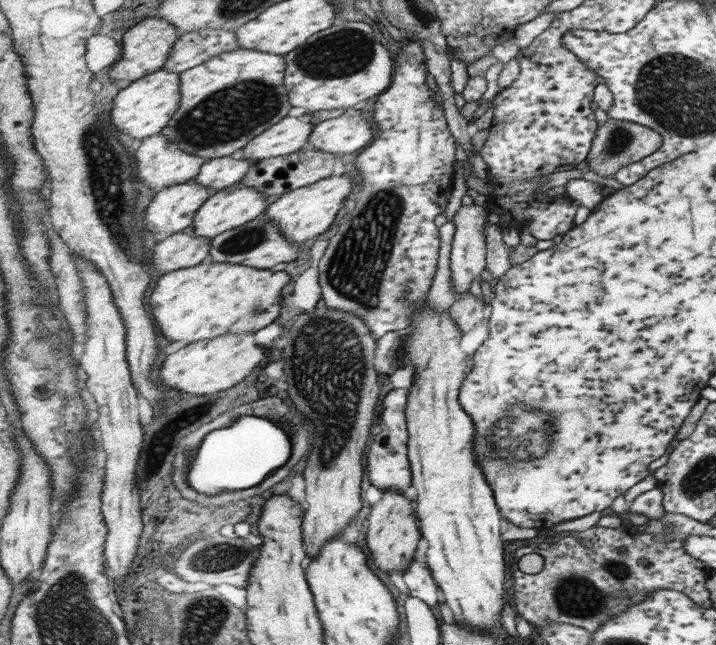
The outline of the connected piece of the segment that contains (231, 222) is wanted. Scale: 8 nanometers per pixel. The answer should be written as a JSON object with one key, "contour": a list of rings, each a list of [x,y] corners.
{"contour":[[[243,184],[231,186],[217,193],[201,206],[195,215],[193,228],[197,235],[214,239],[226,230],[252,222],[270,208],[263,192]]]}

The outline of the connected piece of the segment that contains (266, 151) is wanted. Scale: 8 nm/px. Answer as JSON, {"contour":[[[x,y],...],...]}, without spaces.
{"contour":[[[311,112],[297,117],[285,117],[263,134],[253,138],[238,155],[257,163],[296,153],[308,145],[315,124],[318,123]]]}

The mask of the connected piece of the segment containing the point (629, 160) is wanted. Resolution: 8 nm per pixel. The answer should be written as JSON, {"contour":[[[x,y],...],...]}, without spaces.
{"contour":[[[608,118],[597,132],[591,152],[587,158],[587,169],[602,177],[613,177],[619,170],[656,153],[664,144],[662,134],[635,122]]]}

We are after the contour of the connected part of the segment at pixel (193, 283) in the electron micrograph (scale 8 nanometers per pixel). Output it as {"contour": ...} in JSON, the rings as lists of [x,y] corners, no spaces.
{"contour":[[[208,260],[162,275],[149,296],[149,306],[153,309],[153,318],[160,334],[171,342],[183,340],[189,344],[229,333],[252,333],[275,323],[279,318],[284,304],[283,288],[292,279],[293,275],[285,269],[275,271]]]}

